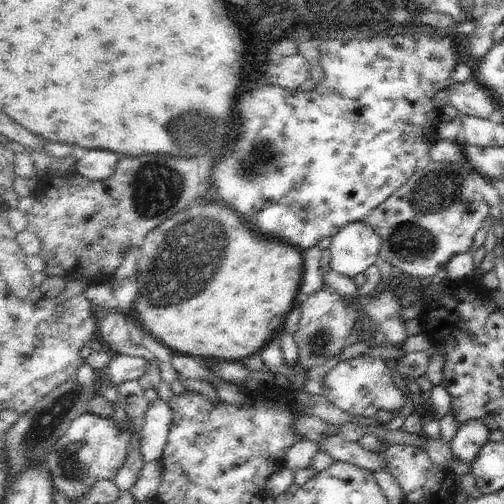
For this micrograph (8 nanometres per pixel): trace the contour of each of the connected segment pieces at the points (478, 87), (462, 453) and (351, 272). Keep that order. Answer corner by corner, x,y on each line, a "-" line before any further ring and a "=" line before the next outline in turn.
474,78
463,83
454,82
446,90
449,94
449,104
454,106
459,114
480,115
482,119
486,119
497,107
500,108
489,88
=
478,419
460,425
456,436
450,442
454,460
458,459
467,465
472,464
481,446
487,443
488,434
490,431
=
366,221
352,222
333,240
331,269
356,279
376,264
383,243
376,228
368,226

